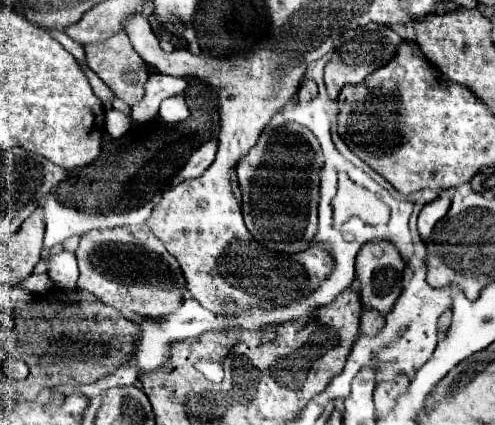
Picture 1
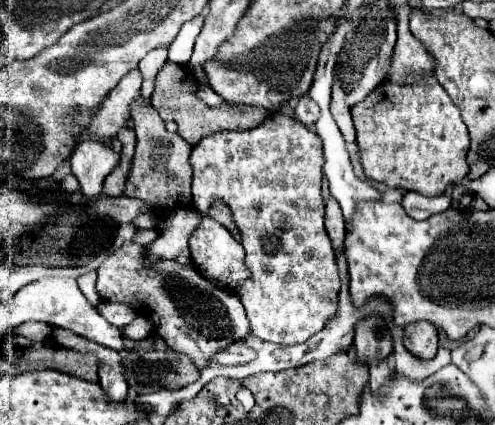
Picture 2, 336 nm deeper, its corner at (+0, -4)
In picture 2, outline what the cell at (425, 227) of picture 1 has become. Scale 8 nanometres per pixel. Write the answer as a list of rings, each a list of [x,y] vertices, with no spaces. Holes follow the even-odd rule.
[[[406,192],[404,200],[402,200],[402,208],[414,220],[426,220],[432,214],[440,214],[440,212],[448,210],[448,206],[450,206],[450,198],[444,196],[444,194],[424,196],[424,194],[418,194],[418,192]]]

